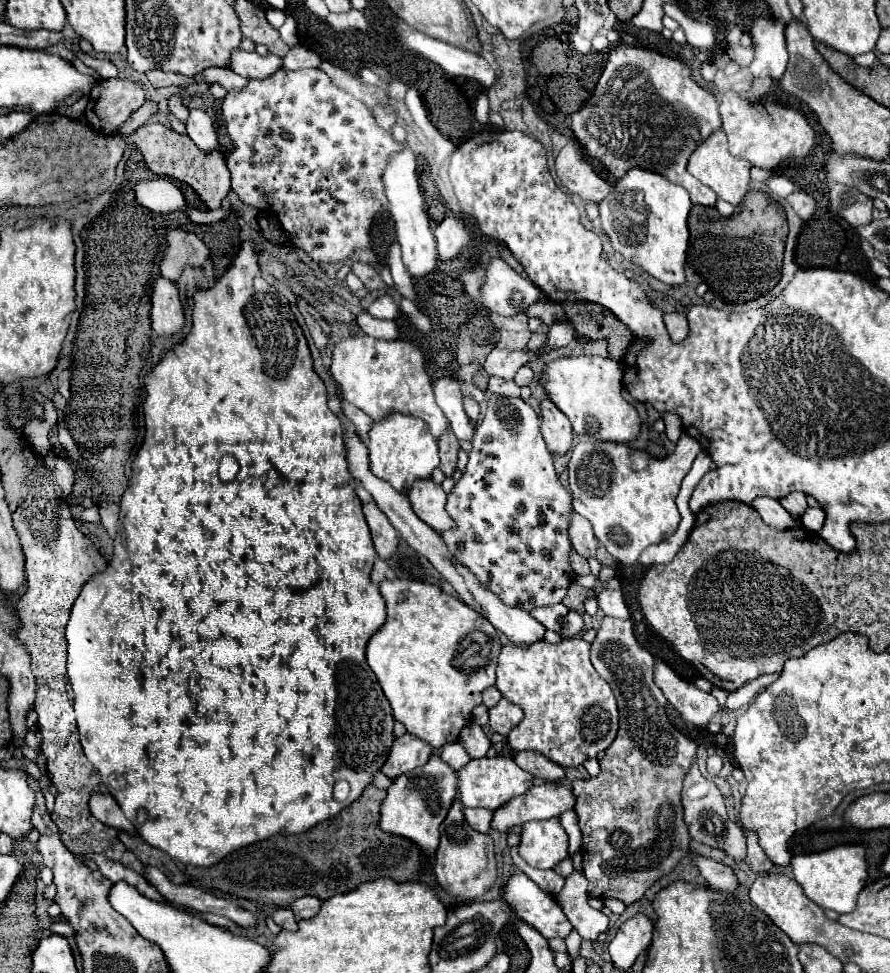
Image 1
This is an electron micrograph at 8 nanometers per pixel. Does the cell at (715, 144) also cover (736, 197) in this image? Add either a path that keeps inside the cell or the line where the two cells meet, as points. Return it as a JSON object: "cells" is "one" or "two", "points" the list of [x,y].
{"cells":"one","points":[[716,171]]}

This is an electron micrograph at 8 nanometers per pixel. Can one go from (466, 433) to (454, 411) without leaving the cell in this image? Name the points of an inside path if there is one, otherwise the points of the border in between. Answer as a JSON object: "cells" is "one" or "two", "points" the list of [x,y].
{"cells":"one","points":[[463,421]]}

